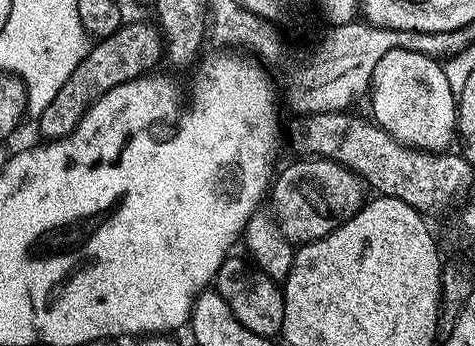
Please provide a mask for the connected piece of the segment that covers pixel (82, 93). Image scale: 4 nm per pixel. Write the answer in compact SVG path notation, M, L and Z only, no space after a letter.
M124 22L109 37L98 40L88 50L87 56L69 73L69 81L61 85L57 97L37 117L39 131L44 140L63 139L85 117L88 107L104 95L109 89L117 89L117 85L125 85L129 81L139 78L156 70L155 67L165 55L165 39L160 28L154 22L131 23Z

